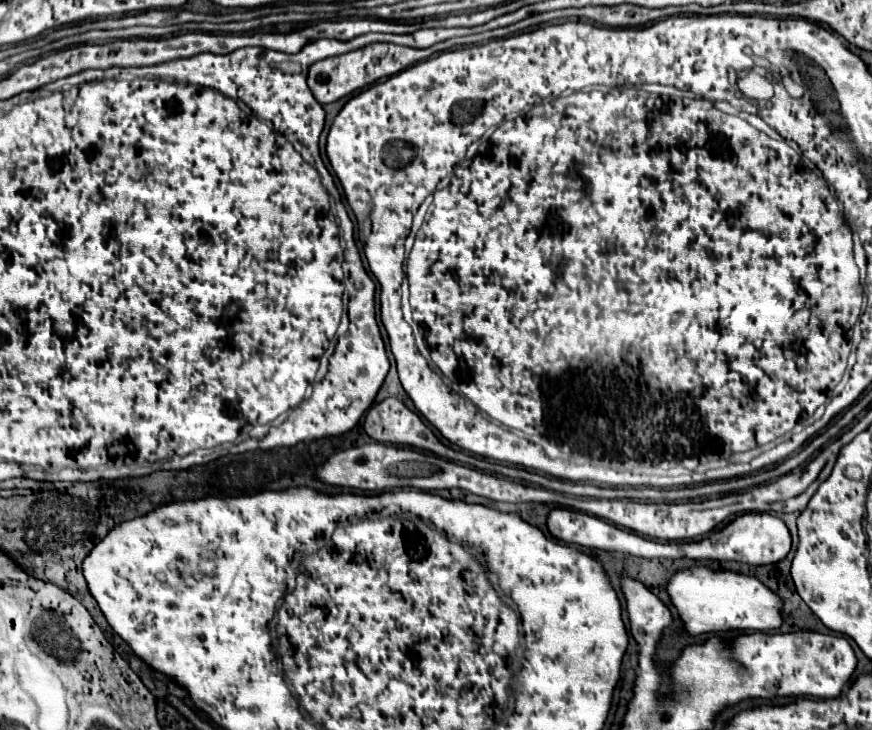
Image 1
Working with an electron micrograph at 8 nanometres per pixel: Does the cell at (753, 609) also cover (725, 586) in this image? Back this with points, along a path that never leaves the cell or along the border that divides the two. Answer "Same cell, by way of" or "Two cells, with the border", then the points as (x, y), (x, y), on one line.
Same cell, by way of (739, 600)

